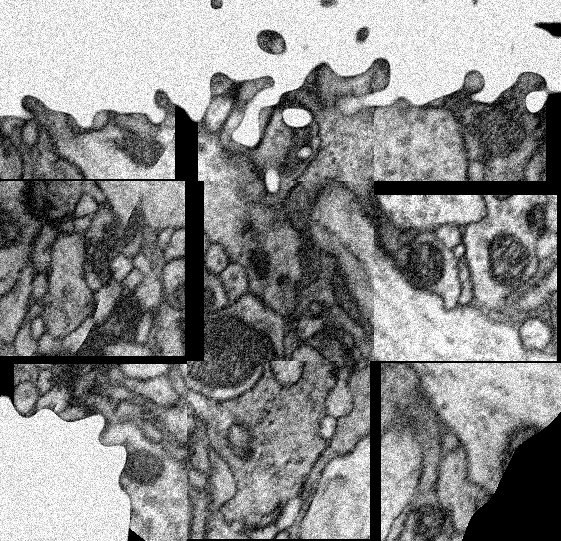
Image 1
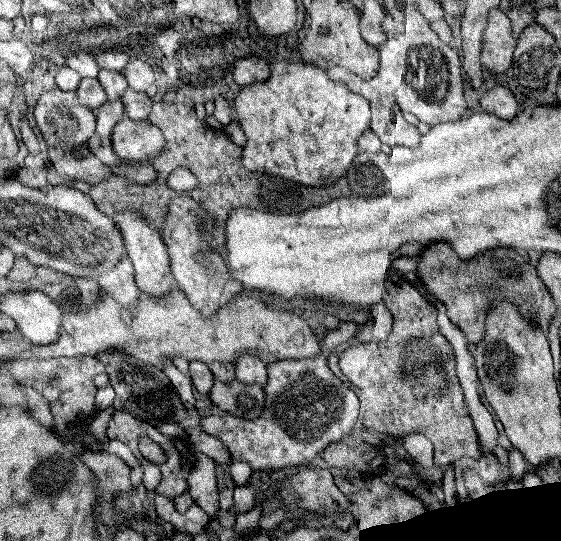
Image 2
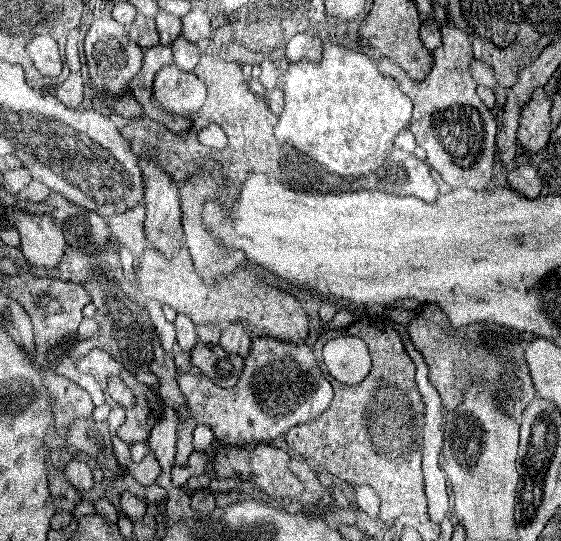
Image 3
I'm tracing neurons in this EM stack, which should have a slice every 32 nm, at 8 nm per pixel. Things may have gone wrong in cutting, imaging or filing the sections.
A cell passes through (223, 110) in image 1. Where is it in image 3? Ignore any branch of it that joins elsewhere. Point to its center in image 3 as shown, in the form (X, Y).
(129, 228)

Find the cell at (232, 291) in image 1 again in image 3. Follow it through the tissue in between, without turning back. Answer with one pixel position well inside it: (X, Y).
(236, 340)

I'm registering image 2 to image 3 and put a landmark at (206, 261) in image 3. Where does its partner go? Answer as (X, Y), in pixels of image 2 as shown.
(204, 302)

